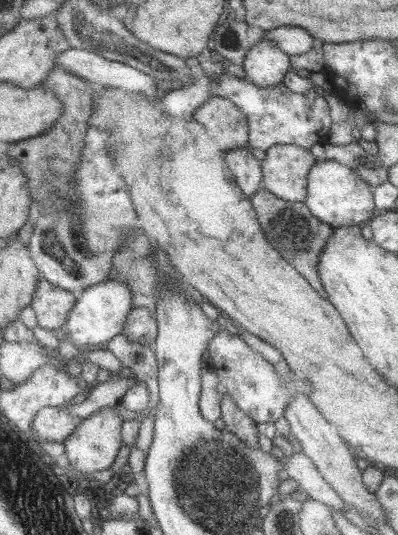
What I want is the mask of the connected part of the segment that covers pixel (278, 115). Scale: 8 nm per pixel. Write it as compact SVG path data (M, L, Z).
M219 73L211 77L208 86L210 96L230 100L247 119L247 144L251 148L266 151L274 144L292 144L304 149L318 148L328 140L328 128L332 125L326 100L318 90L293 92L283 83L260 87L245 78Z

